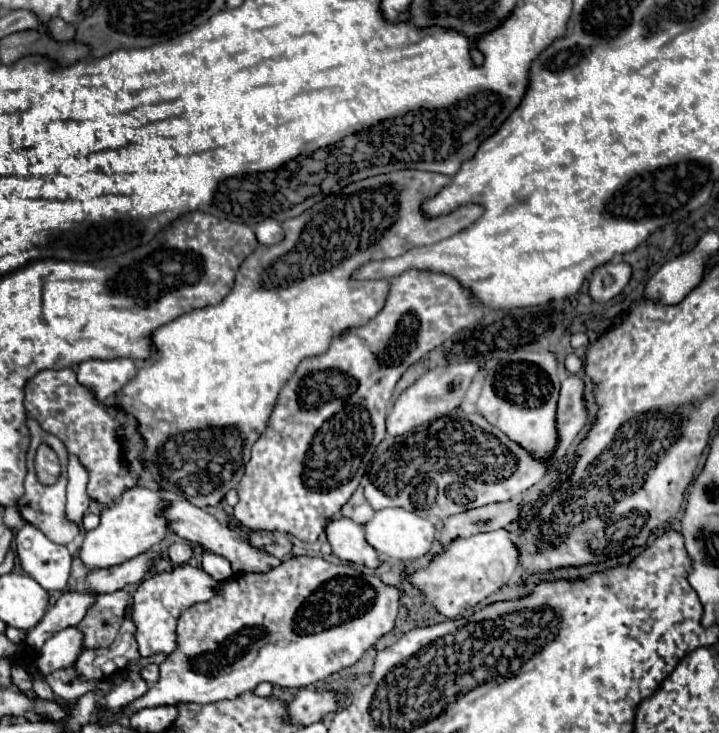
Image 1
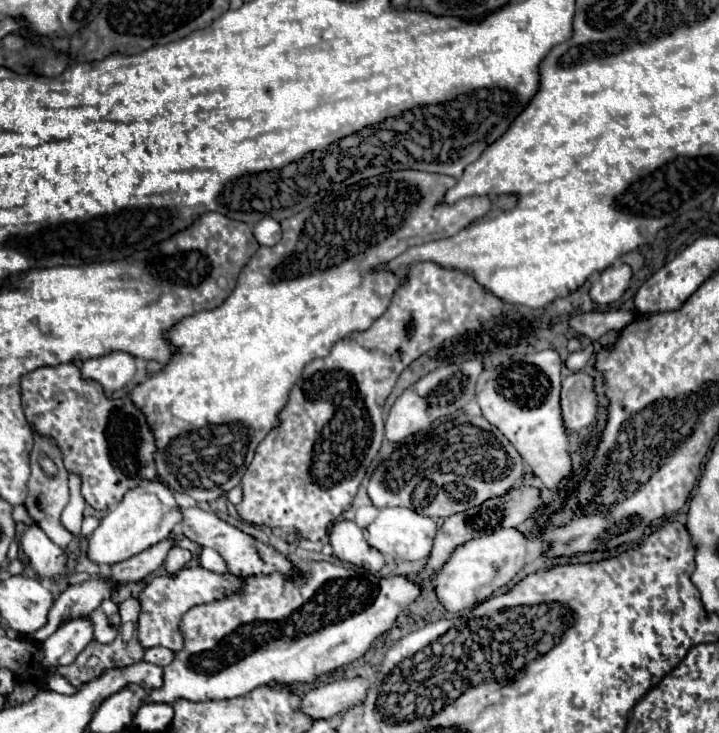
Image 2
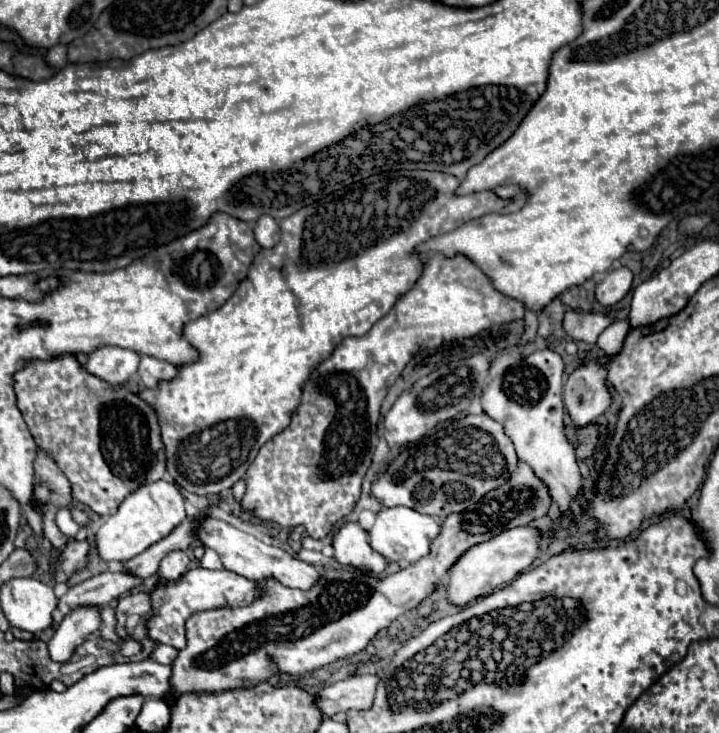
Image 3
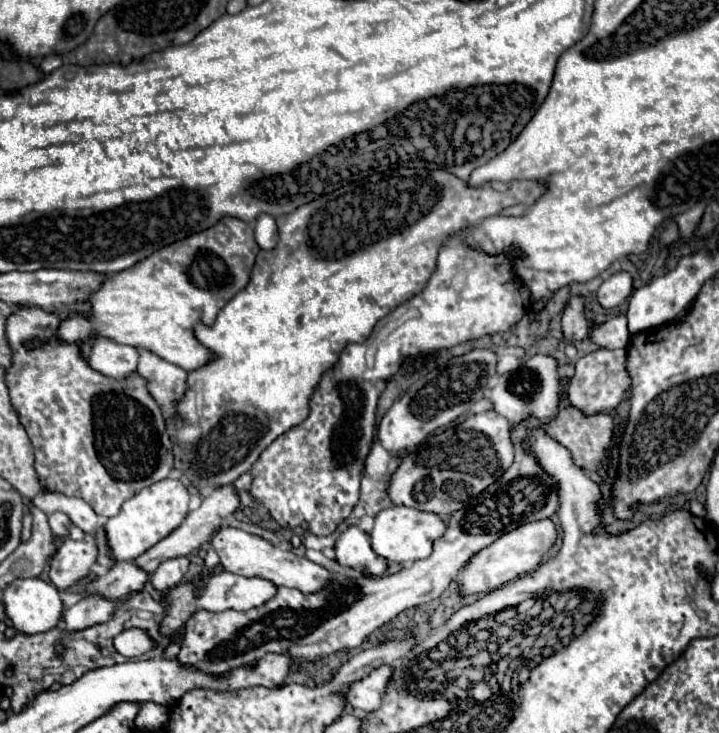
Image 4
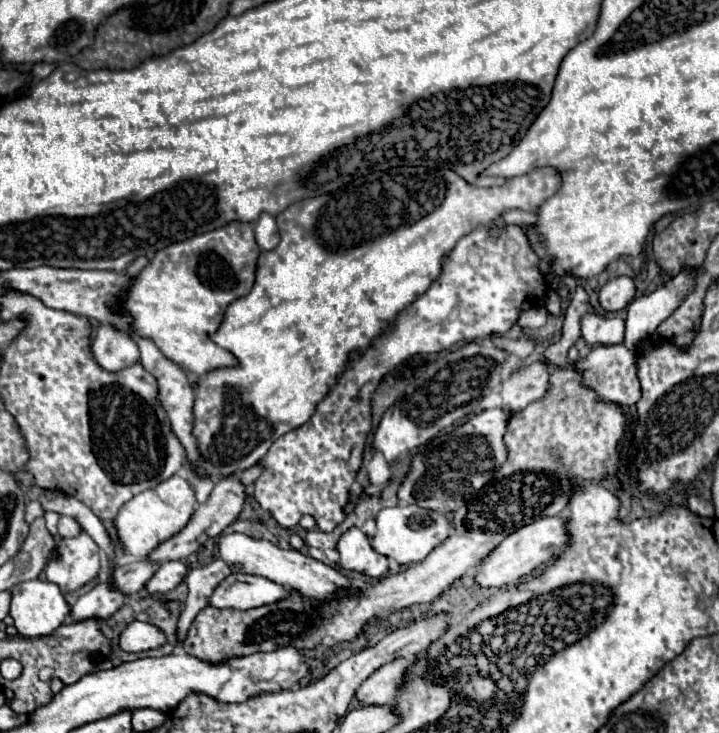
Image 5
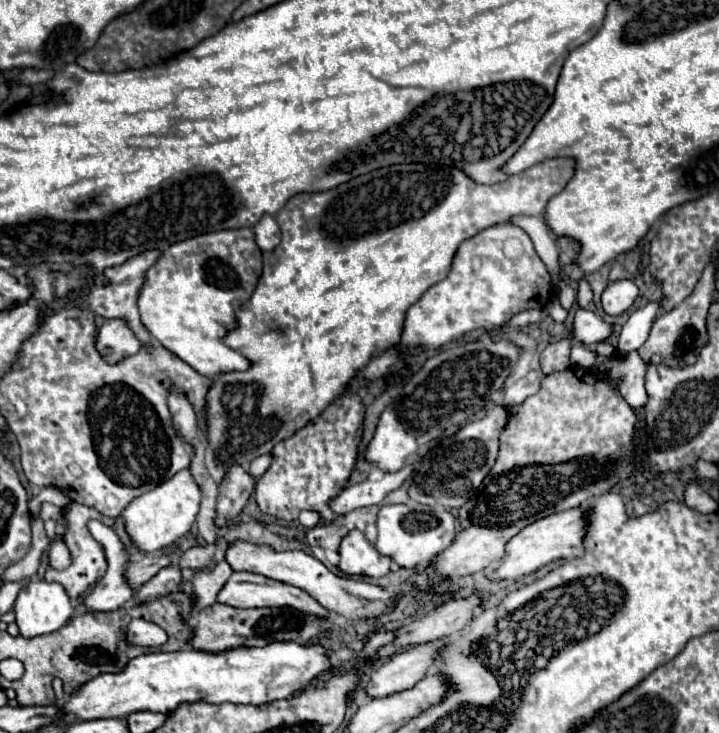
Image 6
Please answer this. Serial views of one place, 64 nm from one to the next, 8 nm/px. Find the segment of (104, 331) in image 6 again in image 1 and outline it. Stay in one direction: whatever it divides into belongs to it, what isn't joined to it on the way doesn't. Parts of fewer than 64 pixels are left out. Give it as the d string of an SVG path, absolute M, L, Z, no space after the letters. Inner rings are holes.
M116 358L116 360L86 360L78 366L78 382L88 388L90 392L94 392L96 400L104 402L108 396L114 396L128 380L132 380L136 374L136 364L128 358Z

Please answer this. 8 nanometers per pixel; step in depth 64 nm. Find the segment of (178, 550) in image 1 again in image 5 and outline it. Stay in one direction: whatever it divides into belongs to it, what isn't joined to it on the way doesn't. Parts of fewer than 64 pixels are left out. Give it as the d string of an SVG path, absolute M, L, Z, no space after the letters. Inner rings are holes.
M180 560L174 562L164 562L160 564L160 568L156 570L156 574L148 580L146 588L150 594L164 594L174 590L188 574L188 566Z

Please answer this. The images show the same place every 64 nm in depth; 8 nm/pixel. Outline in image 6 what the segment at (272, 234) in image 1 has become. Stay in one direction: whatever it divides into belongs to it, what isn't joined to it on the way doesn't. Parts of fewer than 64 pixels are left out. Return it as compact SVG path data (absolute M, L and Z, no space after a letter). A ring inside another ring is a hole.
M264 214L260 218L260 222L254 226L254 234L256 234L256 244L264 252L274 250L280 244L280 230L270 214Z

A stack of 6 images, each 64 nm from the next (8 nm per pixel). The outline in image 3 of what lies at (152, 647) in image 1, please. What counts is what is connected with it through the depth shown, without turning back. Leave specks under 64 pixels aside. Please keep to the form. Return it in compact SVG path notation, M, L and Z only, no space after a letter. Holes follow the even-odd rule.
M194 568L182 574L176 582L158 582L148 596L154 610L144 624L148 630L148 638L156 644L168 644L168 646L174 646L176 650L182 650L186 646L184 622L188 616L200 610L210 610L220 606L246 606L258 598L258 590L256 590L256 582L244 576L232 574L228 570Z

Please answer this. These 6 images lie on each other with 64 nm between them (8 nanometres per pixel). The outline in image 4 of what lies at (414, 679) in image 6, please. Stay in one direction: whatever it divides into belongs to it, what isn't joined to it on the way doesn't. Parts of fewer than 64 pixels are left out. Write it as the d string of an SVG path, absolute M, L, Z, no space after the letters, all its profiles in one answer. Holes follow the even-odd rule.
M380 666L368 674L368 678L362 678L360 682L352 682L348 690L344 692L346 706L352 706L358 712L372 712L380 706L380 696L392 676L390 666Z

